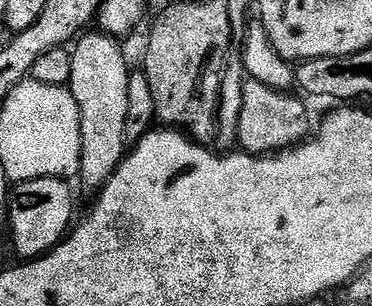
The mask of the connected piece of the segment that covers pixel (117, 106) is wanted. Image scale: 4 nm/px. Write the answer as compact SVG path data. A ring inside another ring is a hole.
M87 31L74 42L71 49L73 59L73 75L69 86L73 99L79 104L81 115L81 167L77 174L78 180L83 180L83 185L92 191L102 189L104 183L115 173L115 168L122 163L128 152L125 143L125 118L129 112L129 79L132 70L127 67L122 54L121 44L116 38L108 37L102 31Z

